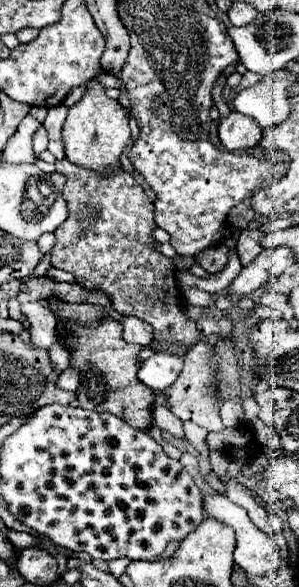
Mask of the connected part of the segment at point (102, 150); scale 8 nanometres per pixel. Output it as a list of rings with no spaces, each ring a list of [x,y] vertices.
[[[97,80],[87,84],[85,96],[69,108],[67,120],[63,124],[63,144],[65,144],[65,158],[81,168],[89,168],[95,174],[111,174],[121,168],[119,156],[125,150],[125,146],[131,140],[129,130],[129,114],[127,110],[117,102],[105,96],[105,86],[101,86]]]

